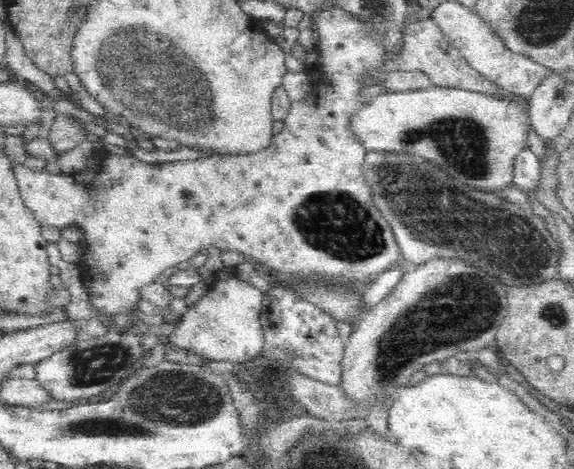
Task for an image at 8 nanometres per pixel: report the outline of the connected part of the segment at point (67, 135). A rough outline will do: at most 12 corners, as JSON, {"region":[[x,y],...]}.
{"region":[[59,113],[46,136],[62,153],[87,139],[78,116]]}

